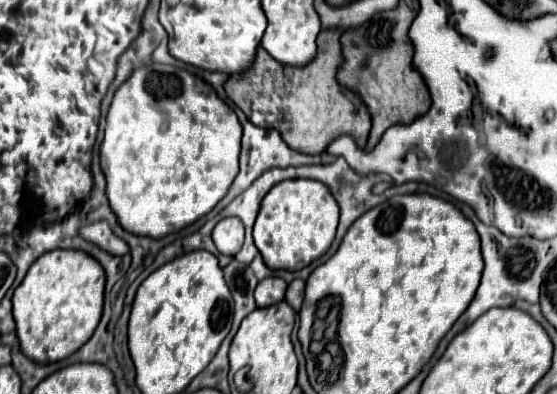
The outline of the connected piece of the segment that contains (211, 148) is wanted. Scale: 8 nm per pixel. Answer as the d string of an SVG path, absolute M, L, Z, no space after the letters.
M151 64L149 68L137 68L113 96L99 148L101 170L107 180L105 192L117 222L123 230L153 240L197 222L227 194L239 172L239 148L241 124L209 84L177 66Z

